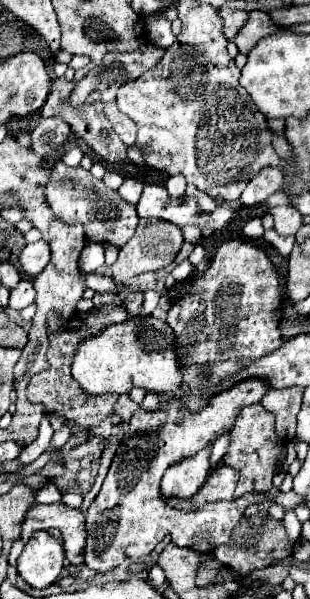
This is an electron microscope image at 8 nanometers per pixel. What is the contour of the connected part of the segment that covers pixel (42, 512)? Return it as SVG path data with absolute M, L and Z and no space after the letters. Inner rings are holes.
M65 503L55 505L33 505L23 521L23 535L21 539L27 543L35 531L45 531L55 527L61 531L65 541L65 555L71 565L81 565L79 561L85 553L85 515L79 509L71 509Z

